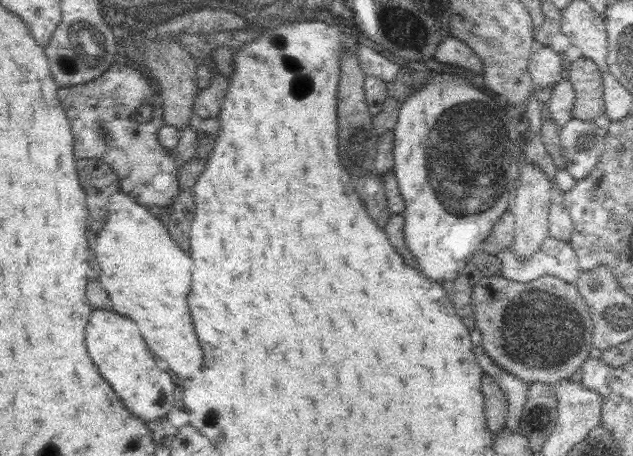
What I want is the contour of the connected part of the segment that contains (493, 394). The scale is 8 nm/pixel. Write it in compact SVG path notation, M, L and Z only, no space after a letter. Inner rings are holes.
M487 374L481 376L481 392L483 392L483 412L487 428L491 434L499 434L507 424L507 412L509 412L507 398Z

